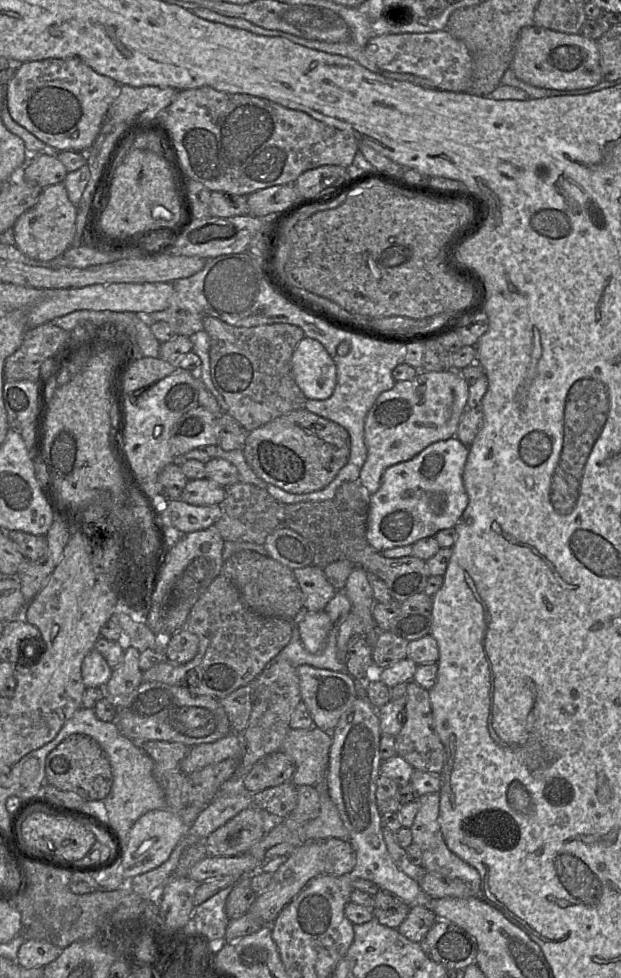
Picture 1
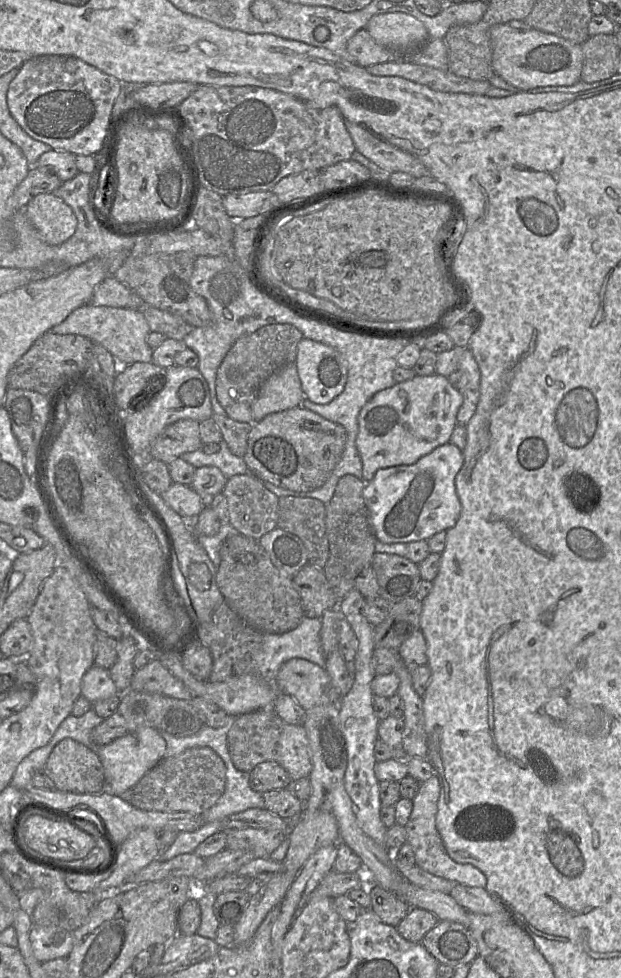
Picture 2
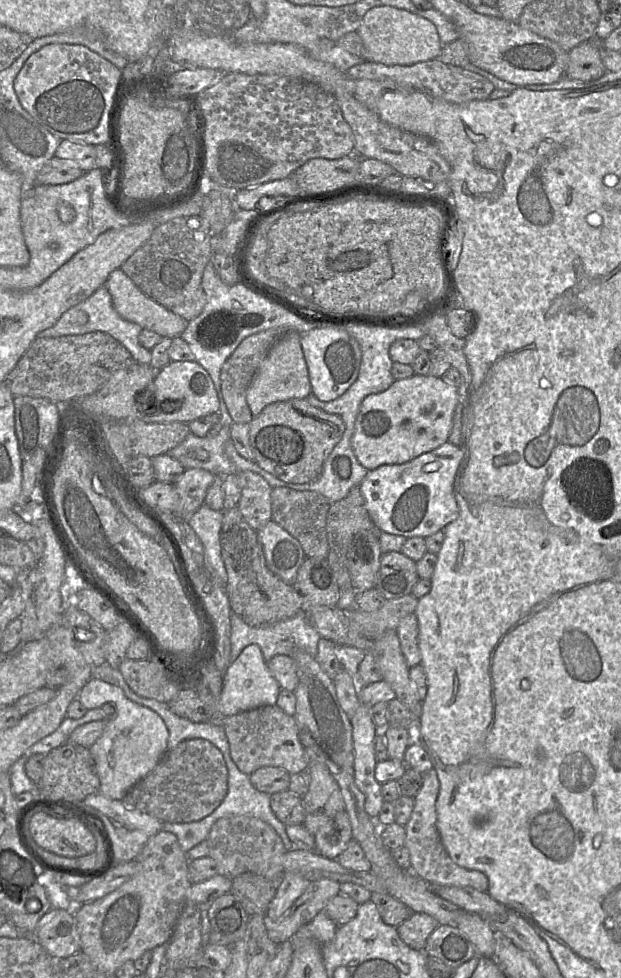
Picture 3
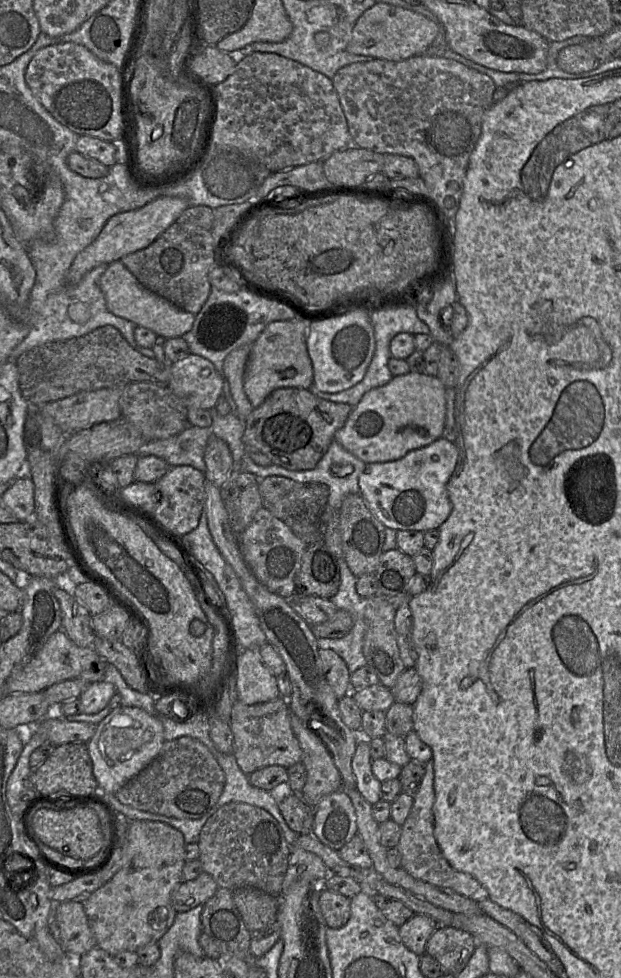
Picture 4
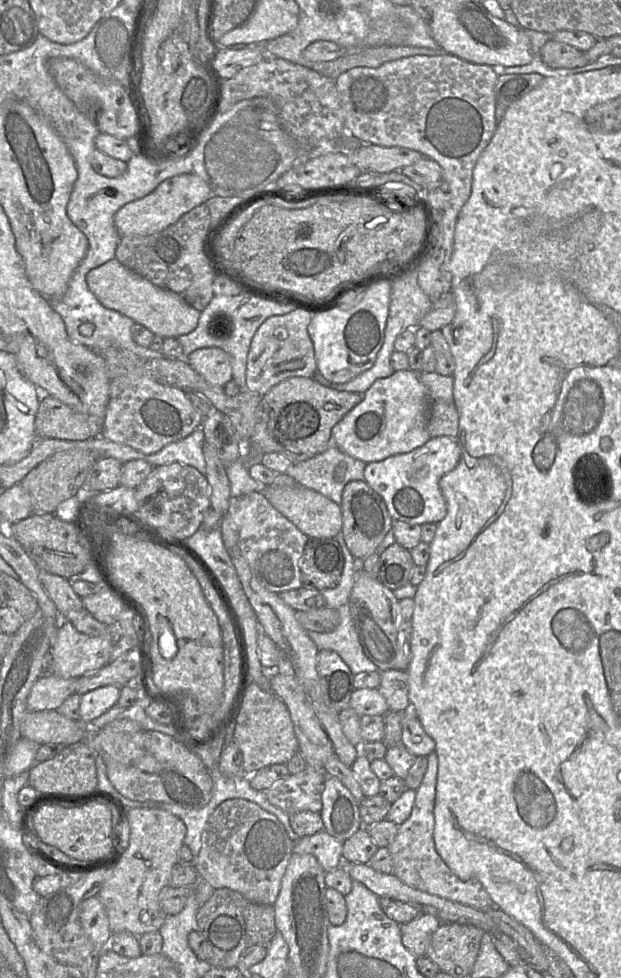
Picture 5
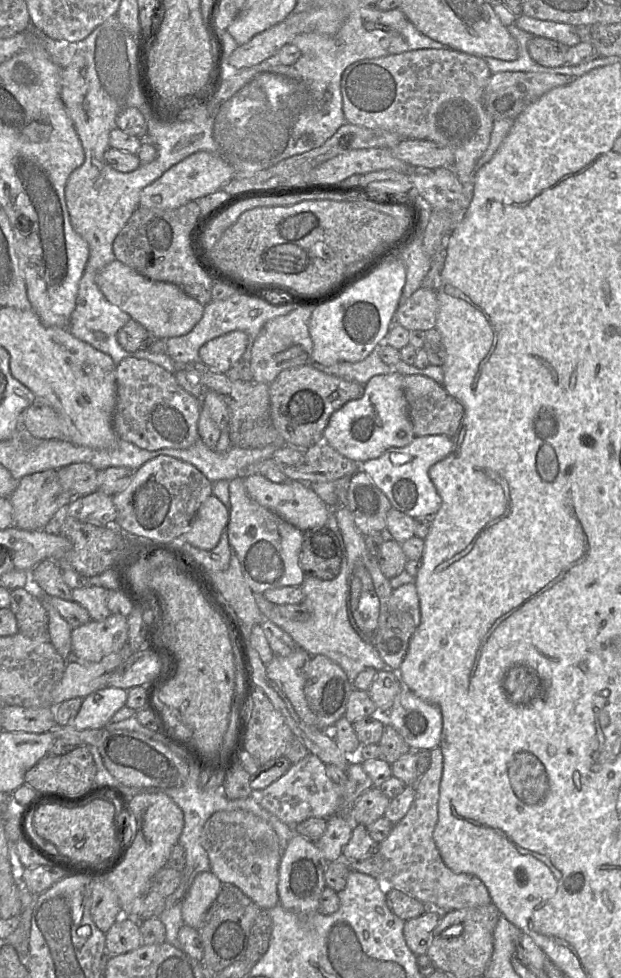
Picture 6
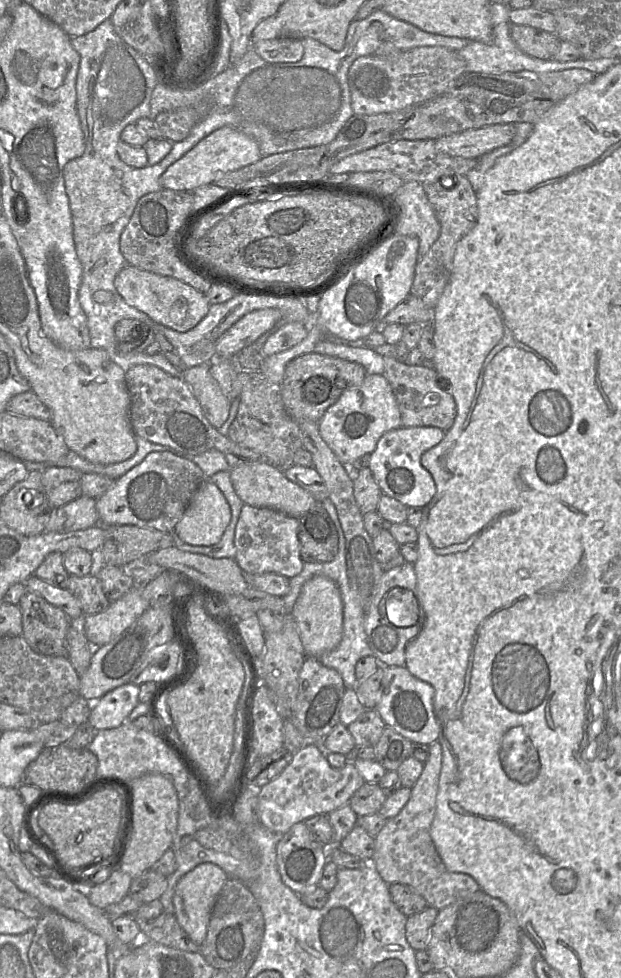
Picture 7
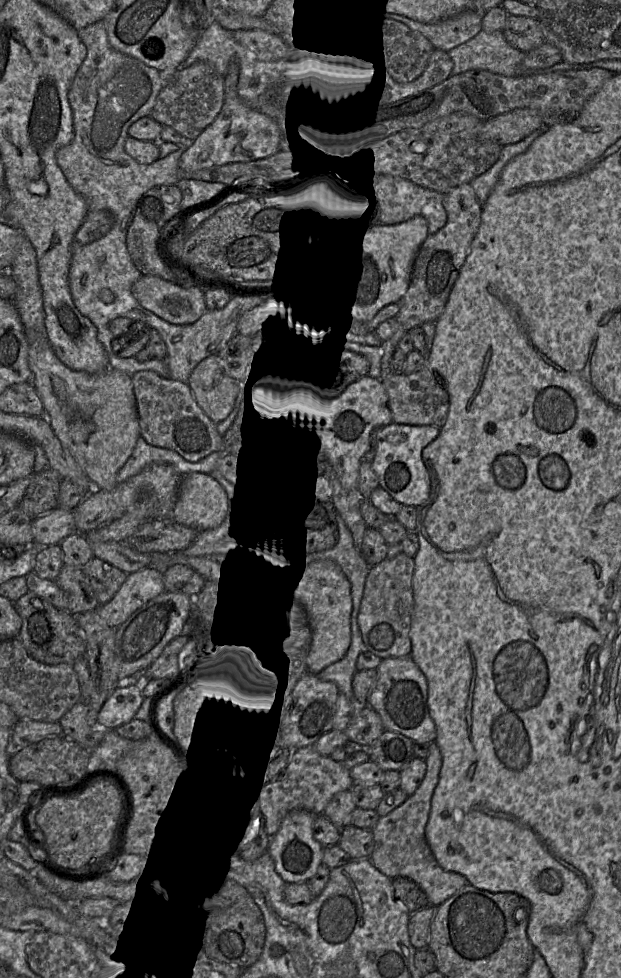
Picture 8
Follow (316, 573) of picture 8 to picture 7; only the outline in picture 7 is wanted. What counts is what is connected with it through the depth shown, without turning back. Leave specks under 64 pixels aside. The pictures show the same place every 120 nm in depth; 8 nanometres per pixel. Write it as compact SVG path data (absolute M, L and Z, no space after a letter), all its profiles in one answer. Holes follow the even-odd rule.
M314 576L301 588L292 610L307 657L319 659L334 650L343 636L343 602L337 585L328 577Z

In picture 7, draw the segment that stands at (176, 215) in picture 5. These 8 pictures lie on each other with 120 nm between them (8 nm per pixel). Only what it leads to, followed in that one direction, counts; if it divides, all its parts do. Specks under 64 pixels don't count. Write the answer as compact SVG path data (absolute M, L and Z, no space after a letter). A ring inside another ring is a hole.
M229 126L215 130L202 139L160 177L164 189L192 192L197 187L212 184L225 173L251 165L262 158L258 143L244 132Z

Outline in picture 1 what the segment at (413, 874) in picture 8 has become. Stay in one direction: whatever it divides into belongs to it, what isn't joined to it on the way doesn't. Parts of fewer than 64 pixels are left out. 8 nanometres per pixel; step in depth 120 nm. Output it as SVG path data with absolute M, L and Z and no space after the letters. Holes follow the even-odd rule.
M439 792L428 793L419 797L419 809L414 818L413 824L410 827L412 833L412 844L417 845L422 852L421 867L423 867L426 872L434 872L445 877L459 878L465 881L470 886L474 894L480 897L481 879L479 872L451 852L446 845L438 823L439 800Z

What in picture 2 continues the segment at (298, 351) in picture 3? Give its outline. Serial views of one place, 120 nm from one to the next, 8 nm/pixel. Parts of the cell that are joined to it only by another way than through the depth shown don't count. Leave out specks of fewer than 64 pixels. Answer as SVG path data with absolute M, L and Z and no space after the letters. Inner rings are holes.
M287 363L261 385L252 404L253 423L268 414L301 406L304 398L297 366Z

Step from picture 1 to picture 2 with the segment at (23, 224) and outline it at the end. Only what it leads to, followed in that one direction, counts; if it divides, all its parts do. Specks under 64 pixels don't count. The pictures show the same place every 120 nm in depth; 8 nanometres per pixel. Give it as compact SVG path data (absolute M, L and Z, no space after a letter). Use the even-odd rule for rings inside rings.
M42 193L24 207L25 214L42 239L57 246L76 231L77 219L70 206L53 193Z

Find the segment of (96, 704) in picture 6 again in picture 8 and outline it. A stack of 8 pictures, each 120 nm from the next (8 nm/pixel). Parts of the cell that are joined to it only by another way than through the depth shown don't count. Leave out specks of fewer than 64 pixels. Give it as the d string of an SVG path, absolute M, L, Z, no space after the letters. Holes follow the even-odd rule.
M135 678L114 690L98 714L98 723L103 729L116 730L135 718L144 700L141 684Z

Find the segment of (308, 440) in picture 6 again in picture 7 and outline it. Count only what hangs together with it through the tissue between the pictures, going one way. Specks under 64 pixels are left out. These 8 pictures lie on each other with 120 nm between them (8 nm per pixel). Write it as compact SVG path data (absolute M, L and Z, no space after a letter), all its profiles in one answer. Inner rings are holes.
M316 352L301 355L286 366L280 384L283 404L294 420L318 423L325 411L338 400L340 395L346 389L361 385L366 375L365 368L356 362Z

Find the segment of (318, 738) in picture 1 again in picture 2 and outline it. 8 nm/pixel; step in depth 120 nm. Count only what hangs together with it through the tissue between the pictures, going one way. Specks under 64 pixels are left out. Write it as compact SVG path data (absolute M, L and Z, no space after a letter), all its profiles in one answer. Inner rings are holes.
M259 709L233 718L228 727L227 747L234 766L245 772L266 761L281 765L292 780L308 778L312 770L311 752L303 725L291 725L273 709Z

